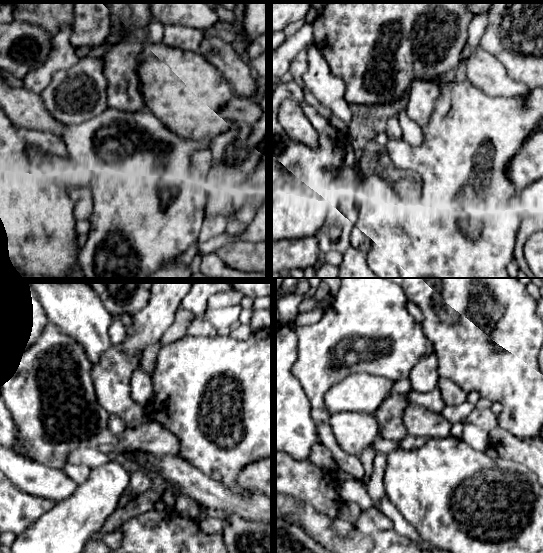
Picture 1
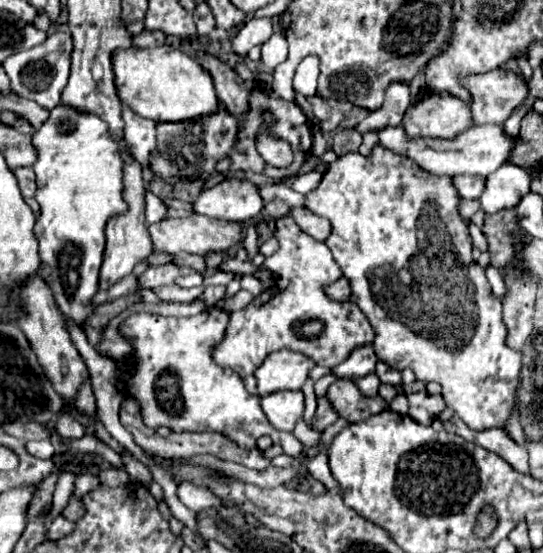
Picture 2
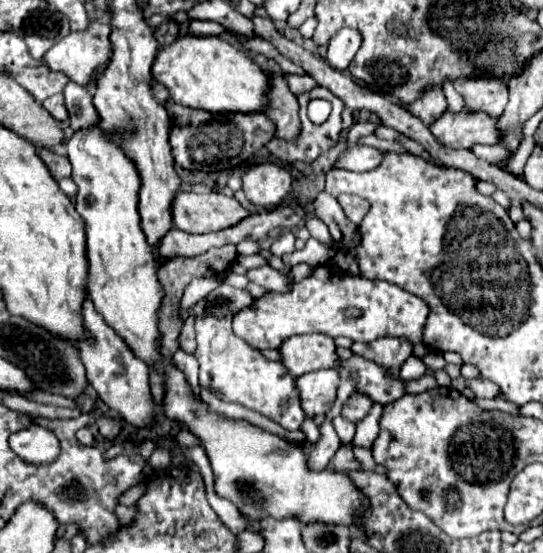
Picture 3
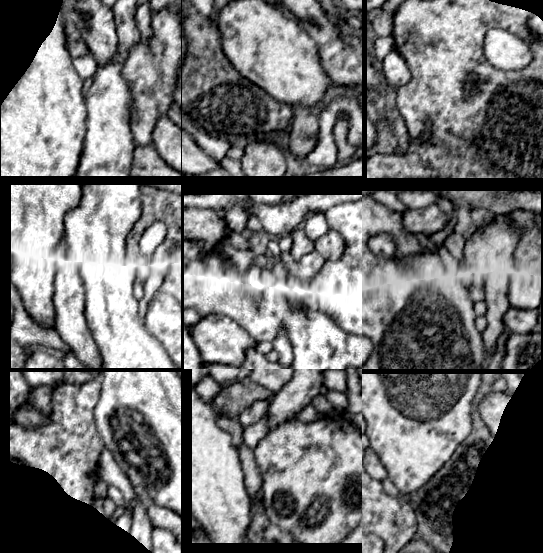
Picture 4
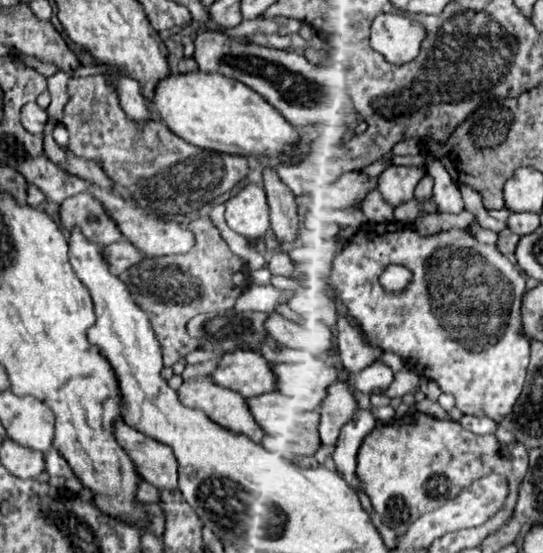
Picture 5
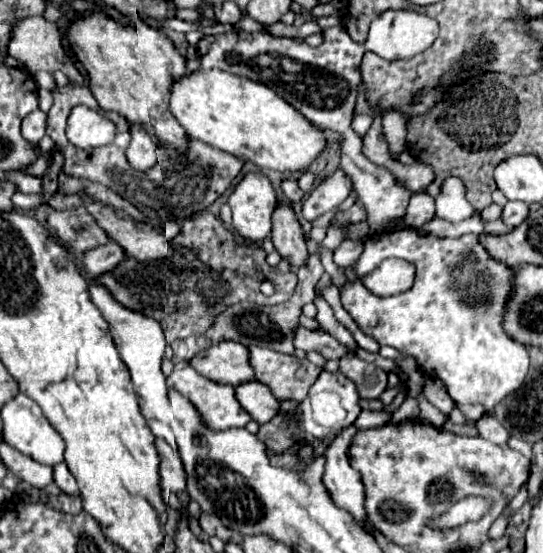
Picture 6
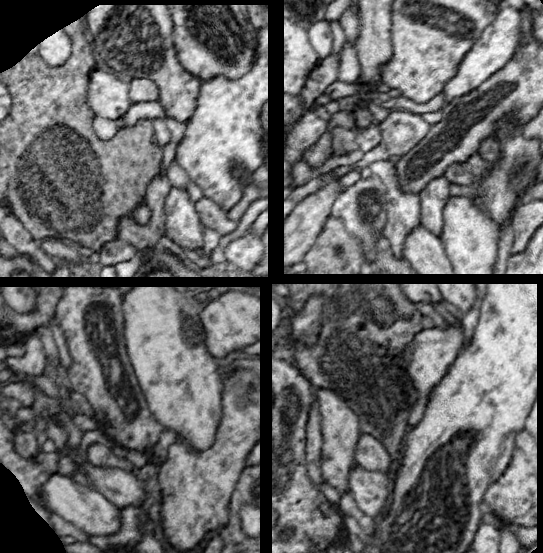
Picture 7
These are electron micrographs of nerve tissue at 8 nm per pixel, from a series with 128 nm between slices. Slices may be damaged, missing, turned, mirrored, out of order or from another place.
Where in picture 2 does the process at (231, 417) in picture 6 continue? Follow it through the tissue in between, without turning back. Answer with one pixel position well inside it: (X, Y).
(169, 353)

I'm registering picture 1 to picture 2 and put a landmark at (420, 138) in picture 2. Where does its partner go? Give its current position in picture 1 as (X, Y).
(451, 151)

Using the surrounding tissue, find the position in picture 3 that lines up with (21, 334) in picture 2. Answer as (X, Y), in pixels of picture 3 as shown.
(61, 319)

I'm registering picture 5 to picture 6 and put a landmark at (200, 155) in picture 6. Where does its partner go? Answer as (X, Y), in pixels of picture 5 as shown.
(195, 165)

